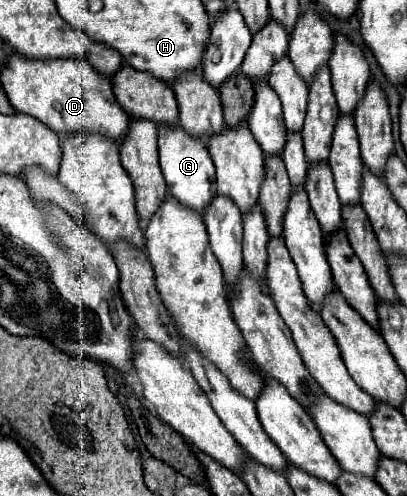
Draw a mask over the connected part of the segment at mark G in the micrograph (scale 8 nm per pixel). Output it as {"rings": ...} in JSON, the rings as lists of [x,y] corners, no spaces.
{"rings":[[[178,127],[176,131],[158,133],[158,151],[160,151],[160,167],[170,195],[186,209],[204,215],[210,201],[216,197],[214,167],[206,143],[196,143],[196,139],[188,139],[188,135],[184,135],[184,131],[180,131]]]}

